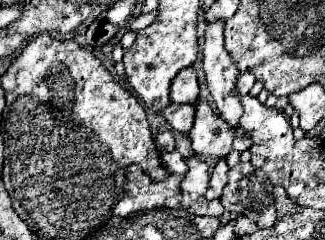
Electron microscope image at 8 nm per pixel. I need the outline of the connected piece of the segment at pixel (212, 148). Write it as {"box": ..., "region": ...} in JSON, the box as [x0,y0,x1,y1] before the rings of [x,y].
{"box":[190,102,234,158],"region":[[[208,102],[196,104],[196,120],[190,130],[190,140],[194,138],[194,152],[198,156],[212,156],[212,158],[226,158],[232,150],[234,128],[230,128]]]}

